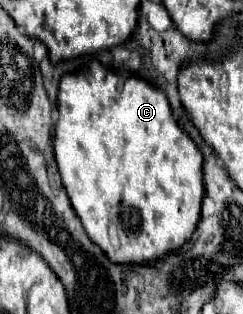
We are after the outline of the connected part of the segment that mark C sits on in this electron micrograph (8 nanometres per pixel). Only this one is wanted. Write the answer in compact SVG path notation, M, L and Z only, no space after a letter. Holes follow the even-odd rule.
M97 60L91 61L91 67L87 68L85 74L65 74L61 78L59 84L59 100L57 100L57 110L59 110L59 120L55 124L55 138L53 138L53 148L55 148L55 160L59 166L59 174L63 178L63 186L69 194L69 200L87 232L87 236L99 244L99 248L107 254L107 258L111 262L119 262L119 264L149 264L159 260L161 256L165 256L167 252L179 250L187 240L191 240L191 234L199 222L201 216L201 200L203 200L203 156L199 152L199 148L195 146L195 142L179 128L179 124L175 122L171 108L169 108L169 100L167 94L163 90L157 90L155 86L147 84L141 78L135 76L127 76L127 78L119 78L117 72L113 72L111 68L101 66ZM111 224L115 224L115 234L109 230Z

